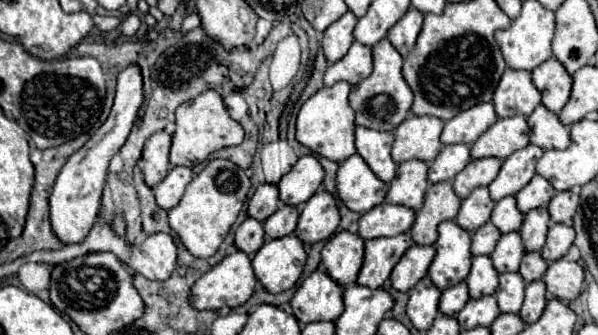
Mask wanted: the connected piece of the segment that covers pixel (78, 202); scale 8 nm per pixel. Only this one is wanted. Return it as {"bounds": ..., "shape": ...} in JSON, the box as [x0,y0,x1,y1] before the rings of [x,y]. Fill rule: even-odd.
{"bounds":[50,63,144,245],"shape":[[[132,63],[118,75],[114,107],[108,115],[106,123],[88,139],[88,143],[82,149],[78,149],[74,155],[70,155],[66,165],[62,167],[62,171],[54,183],[52,195],[50,195],[50,221],[52,221],[54,233],[66,245],[84,241],[88,231],[92,229],[92,225],[98,217],[98,209],[100,209],[100,197],[102,197],[102,187],[106,181],[108,163],[124,145],[124,141],[132,129],[132,123],[138,117],[142,101],[144,101],[142,69],[136,63]]]}

